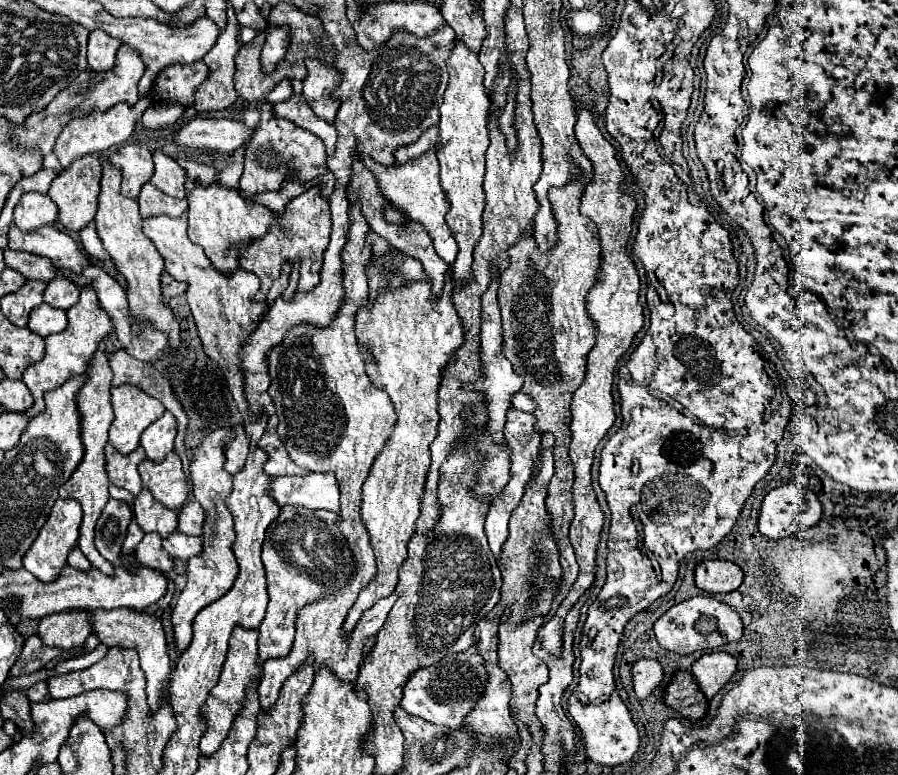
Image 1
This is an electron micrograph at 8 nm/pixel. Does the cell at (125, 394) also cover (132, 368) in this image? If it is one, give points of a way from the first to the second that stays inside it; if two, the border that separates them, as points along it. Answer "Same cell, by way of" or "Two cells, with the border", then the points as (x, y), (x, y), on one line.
Two cells, with the border (113, 386), (136, 385), (136, 387), (140, 387), (148, 395), (161, 401), (167, 410)

